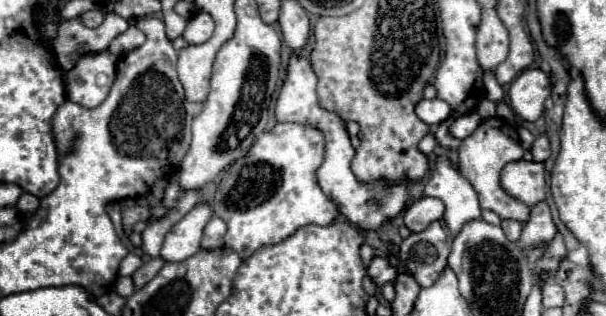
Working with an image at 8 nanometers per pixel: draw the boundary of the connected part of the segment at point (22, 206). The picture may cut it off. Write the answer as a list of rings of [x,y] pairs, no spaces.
[[[23,193],[16,204],[16,208],[21,214],[33,214],[39,205],[40,201],[36,196]]]

